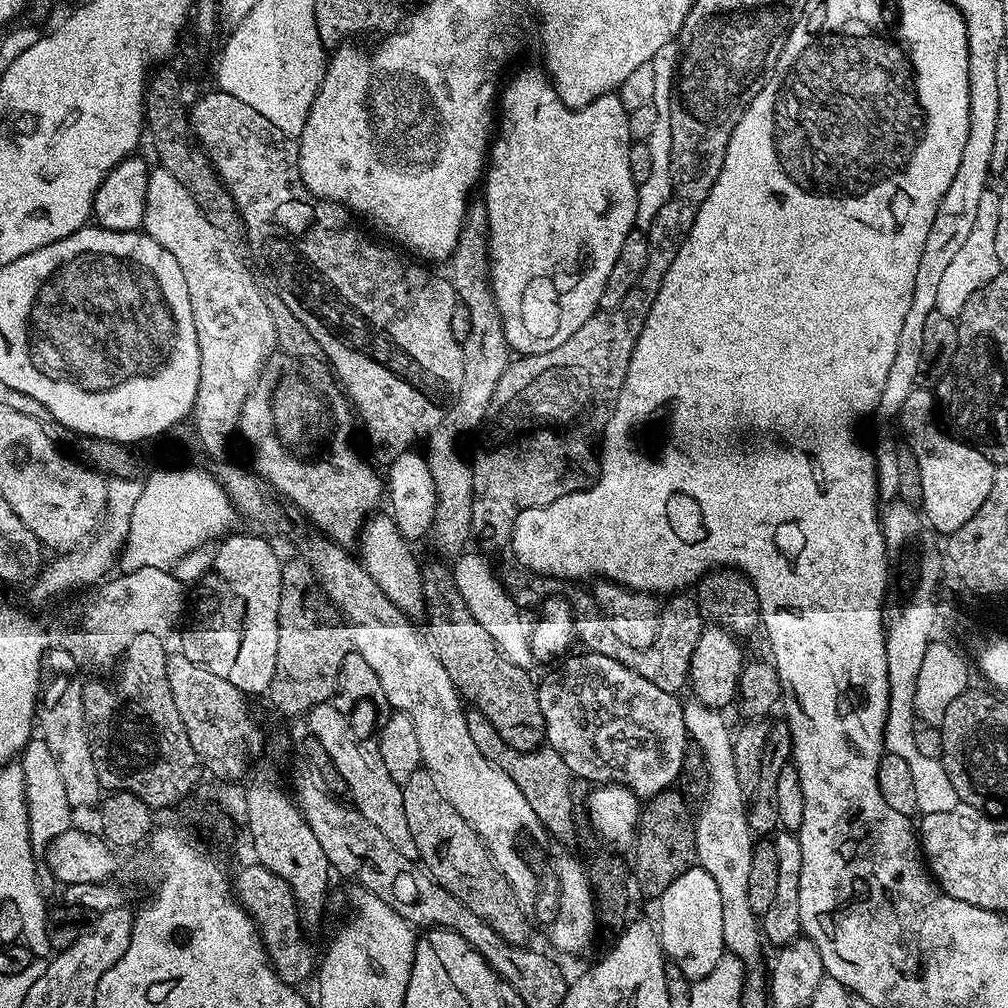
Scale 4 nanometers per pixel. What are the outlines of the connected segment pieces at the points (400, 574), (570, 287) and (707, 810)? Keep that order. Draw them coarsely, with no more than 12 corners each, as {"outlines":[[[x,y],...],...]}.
{"outlines":[[[391,515],[358,537],[362,563],[409,618],[423,617],[421,561]],[[499,93],[488,279],[520,356],[598,311],[636,228],[629,113]],[[684,704],[708,771],[696,860],[722,894],[724,947],[760,964],[746,886],[754,833],[721,713]]]}

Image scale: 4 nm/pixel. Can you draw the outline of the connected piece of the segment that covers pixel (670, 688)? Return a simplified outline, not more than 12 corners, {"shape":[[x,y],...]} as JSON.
{"shape":[[591,591],[570,599],[574,636],[646,682],[679,693],[706,621],[695,599],[663,605],[658,638],[627,648]]}

